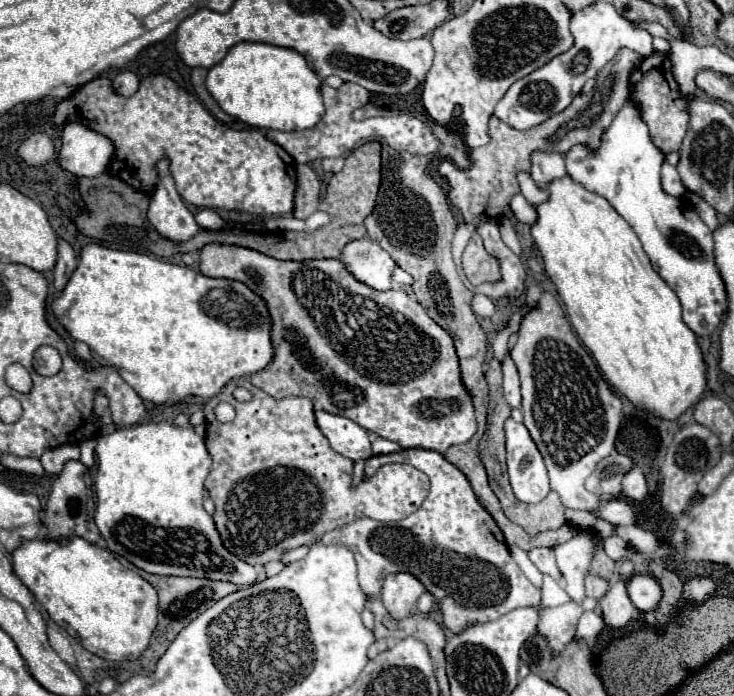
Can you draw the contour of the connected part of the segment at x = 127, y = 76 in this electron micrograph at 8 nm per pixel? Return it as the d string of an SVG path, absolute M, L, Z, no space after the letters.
M121 71L121 73L115 75L115 79L113 79L113 87L117 89L117 93L129 97L129 95L133 95L133 93L137 91L139 79L137 79L137 75L135 75L133 71Z

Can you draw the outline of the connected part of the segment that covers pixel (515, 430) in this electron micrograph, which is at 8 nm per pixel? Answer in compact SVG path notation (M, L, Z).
M513 419L505 421L507 471L513 493L523 503L539 503L549 493L547 467L527 427Z

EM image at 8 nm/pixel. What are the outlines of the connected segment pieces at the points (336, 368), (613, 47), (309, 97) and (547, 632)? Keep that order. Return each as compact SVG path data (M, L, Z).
M209 243L205 247L199 249L199 271L207 277L225 277L225 279L237 279L243 281L249 289L253 289L257 295L261 295L267 301L267 307L271 311L273 317L273 347L275 347L275 357L273 361L259 373L251 375L251 383L255 387L259 387L261 391L269 393L275 399L283 399L283 397L307 397L313 401L317 411L331 411L333 415L343 415L351 421L355 421L357 425L361 425L363 429L395 441L397 445L401 445L403 449L409 447L421 447L421 449L433 449L439 453L445 453L447 447L455 445L455 443L465 443L469 441L475 431L477 431L477 423L475 423L475 415L473 415L473 405L471 405L471 397L467 395L465 387L461 385L461 375L459 375L459 359L455 355L453 349L453 339L447 331L443 331L427 313L425 309L411 299L405 291L397 291L397 289L389 289L389 291L375 291L373 287L367 287L365 283L359 283L349 271L347 267L343 267L343 261L339 259L315 259L315 261L279 261L273 259L269 255L263 255L255 249L247 249L247 247L239 247L239 245L221 245L221 243Z
M593 3L571 17L571 35L575 39L571 51L565 51L563 55L557 55L539 71L533 71L531 75L519 79L519 83L513 83L509 91L503 95L503 99L495 107L495 115L515 127L515 129L531 129L549 117L565 111L571 101L581 93L587 79L595 77L597 71L615 57L615 53L621 47L627 47L631 51L637 51L641 55L653 53L653 37L647 31L635 29L631 21L617 15L615 7L609 3Z
M267 43L233 45L225 59L209 69L205 85L227 115L257 129L309 129L323 117L325 111L319 89L321 79L307 65L305 57L293 49Z
M587 599L583 603L565 603L559 605L559 609L541 609L539 611L539 625L537 633L547 639L547 645L551 647L551 655L561 655L567 643L573 641L577 621L583 611L595 607L593 599Z

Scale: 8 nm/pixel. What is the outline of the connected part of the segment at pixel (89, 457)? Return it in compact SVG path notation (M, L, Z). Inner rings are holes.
M89 439L89 441L83 441L81 445L81 463L87 467L87 469L93 469L93 463L95 463L95 459L93 459L93 447L95 447L95 439Z

